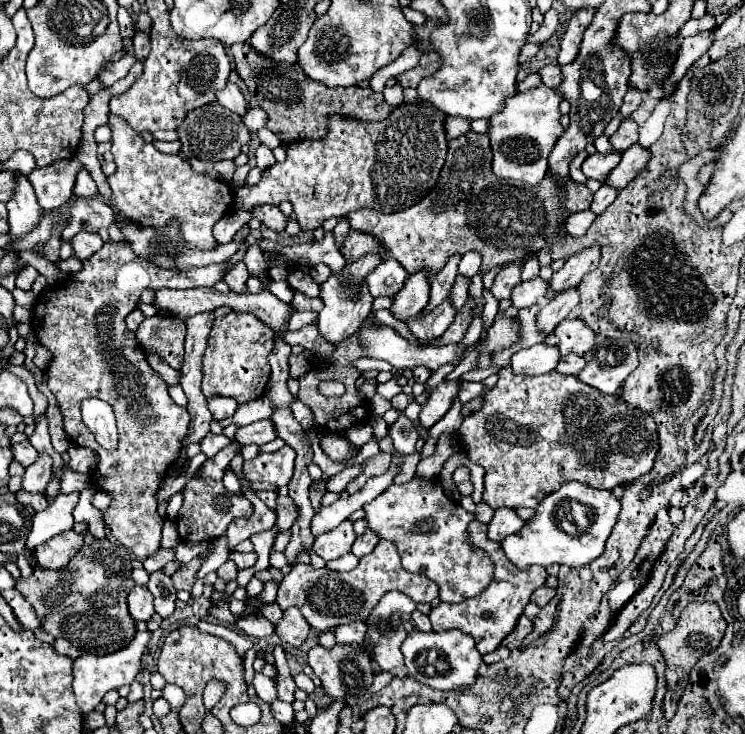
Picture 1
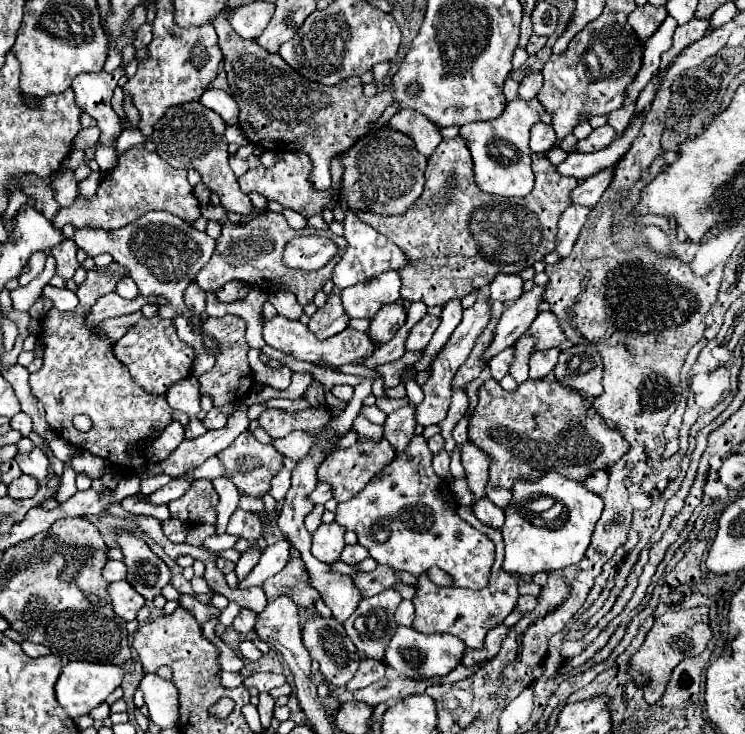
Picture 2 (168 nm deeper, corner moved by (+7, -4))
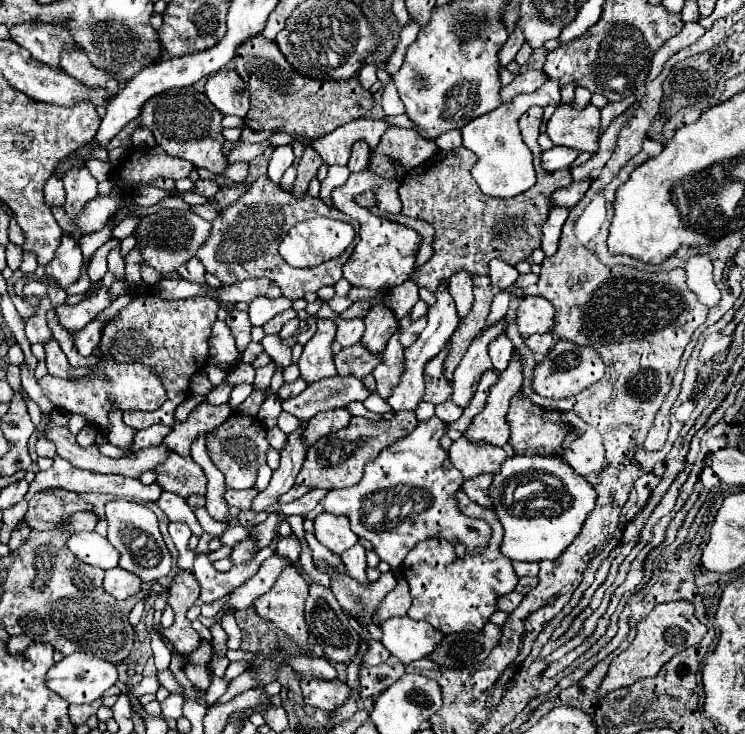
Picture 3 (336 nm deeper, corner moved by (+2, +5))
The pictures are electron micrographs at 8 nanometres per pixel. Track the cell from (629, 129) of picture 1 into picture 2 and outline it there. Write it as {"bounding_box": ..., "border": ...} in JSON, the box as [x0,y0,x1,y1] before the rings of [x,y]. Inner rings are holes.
{"bounding_box":[572,126,616,152],"border":[[[600,126],[600,128],[594,128],[588,138],[578,140],[572,152],[596,152],[610,146],[614,138],[616,138],[616,132],[610,126]]]}

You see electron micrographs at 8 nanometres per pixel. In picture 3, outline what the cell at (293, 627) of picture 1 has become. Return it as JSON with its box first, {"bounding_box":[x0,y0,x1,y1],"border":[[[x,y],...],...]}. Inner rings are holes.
{"bounding_box":[253,565,309,647],"border":[[[289,565],[283,569],[283,573],[279,575],[277,583],[261,597],[255,599],[253,607],[257,611],[257,615],[265,621],[271,621],[277,629],[281,629],[295,645],[299,647],[305,647],[307,641],[309,641],[309,631],[307,631],[307,625],[305,625],[305,619],[303,619],[303,603],[305,603],[305,597],[309,593],[309,585],[305,581],[305,577],[299,573],[299,567],[295,565]]]}

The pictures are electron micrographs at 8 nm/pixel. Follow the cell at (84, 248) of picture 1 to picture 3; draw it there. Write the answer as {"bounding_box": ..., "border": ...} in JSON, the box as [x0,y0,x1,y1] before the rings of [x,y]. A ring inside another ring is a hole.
{"bounding_box":[45,235,83,287],"border":[[[71,235],[61,237],[61,245],[57,247],[53,259],[49,261],[45,273],[59,281],[61,287],[67,287],[79,279],[79,271],[83,265],[83,255],[77,241]]]}

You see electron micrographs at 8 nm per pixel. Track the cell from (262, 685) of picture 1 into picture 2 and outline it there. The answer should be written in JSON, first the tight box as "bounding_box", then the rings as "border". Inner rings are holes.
{"bounding_box":[220,672,242,688],"border":[[[222,672],[222,676],[220,676],[220,684],[224,686],[224,688],[234,688],[234,686],[240,686],[242,684],[242,674],[240,672]]]}

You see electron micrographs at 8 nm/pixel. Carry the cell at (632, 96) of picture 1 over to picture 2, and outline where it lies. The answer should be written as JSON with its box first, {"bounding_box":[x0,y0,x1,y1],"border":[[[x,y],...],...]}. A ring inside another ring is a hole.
{"bounding_box":[628,14,678,102],"border":[[[668,14],[664,24],[660,24],[660,28],[646,40],[646,48],[644,48],[644,62],[642,62],[642,68],[636,76],[636,80],[628,86],[628,102],[636,102],[638,94],[644,90],[644,86],[650,82],[654,70],[660,66],[660,56],[670,50],[672,46],[672,36],[674,36],[674,30],[676,30],[678,22]]]}

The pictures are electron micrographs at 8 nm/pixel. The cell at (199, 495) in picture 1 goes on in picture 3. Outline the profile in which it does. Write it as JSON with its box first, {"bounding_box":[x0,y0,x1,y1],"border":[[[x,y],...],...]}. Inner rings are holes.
{"bounding_box":[155,453,207,499],"border":[[[173,453],[155,471],[159,473],[157,483],[163,487],[163,491],[175,493],[183,499],[187,499],[189,495],[205,495],[207,491],[207,477],[191,457]]]}

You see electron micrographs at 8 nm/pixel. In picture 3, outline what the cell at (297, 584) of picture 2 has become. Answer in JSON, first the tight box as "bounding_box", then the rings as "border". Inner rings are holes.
{"bounding_box":[277,535,301,565],"border":[[[295,535],[279,539],[277,541],[277,555],[289,559],[291,565],[297,565],[299,557],[301,557],[301,541]]]}

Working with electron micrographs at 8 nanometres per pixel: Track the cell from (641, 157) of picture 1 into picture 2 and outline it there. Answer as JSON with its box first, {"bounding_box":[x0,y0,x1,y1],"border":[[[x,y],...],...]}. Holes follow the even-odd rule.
{"bounding_box":[572,168,612,206],"border":[[[612,168],[606,170],[606,172],[598,172],[590,178],[586,178],[582,184],[578,184],[574,190],[572,190],[572,204],[580,204],[580,206],[594,206],[602,192],[608,188],[612,180]]]}

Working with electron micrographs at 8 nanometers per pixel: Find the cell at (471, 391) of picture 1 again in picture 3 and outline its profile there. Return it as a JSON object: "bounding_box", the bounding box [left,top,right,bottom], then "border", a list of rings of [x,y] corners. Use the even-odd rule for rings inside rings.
{"bounding_box":[435,401,463,423],"border":[[[449,401],[449,403],[437,405],[437,407],[435,407],[435,415],[437,415],[443,423],[451,423],[451,421],[455,421],[455,419],[459,419],[459,417],[463,415],[463,407],[459,407],[459,405],[455,405],[453,401]]]}

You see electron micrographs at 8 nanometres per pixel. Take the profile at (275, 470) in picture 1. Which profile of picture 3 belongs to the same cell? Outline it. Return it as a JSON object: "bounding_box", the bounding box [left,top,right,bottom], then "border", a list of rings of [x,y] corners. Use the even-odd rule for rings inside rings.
{"bounding_box":[207,413,267,489],"border":[[[235,413],[231,415],[221,427],[213,431],[213,435],[207,435],[207,447],[211,449],[211,459],[217,465],[217,469],[225,475],[229,489],[249,489],[255,485],[257,471],[261,465],[267,463],[267,431],[259,419]]]}

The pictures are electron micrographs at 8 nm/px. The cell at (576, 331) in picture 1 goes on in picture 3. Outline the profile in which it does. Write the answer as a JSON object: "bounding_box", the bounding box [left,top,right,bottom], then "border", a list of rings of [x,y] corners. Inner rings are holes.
{"bounding_box":[517,297,555,337],"border":[[[523,297],[517,307],[517,325],[523,337],[553,331],[555,309],[545,297]]]}

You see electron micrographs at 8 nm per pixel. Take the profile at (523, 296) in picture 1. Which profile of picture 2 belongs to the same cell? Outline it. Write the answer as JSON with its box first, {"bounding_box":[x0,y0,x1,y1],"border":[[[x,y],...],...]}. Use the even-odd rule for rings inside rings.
{"bounding_box":[490,274,524,302],"border":[[[500,274],[490,284],[490,298],[500,302],[516,302],[522,296],[524,280],[518,274]]]}

